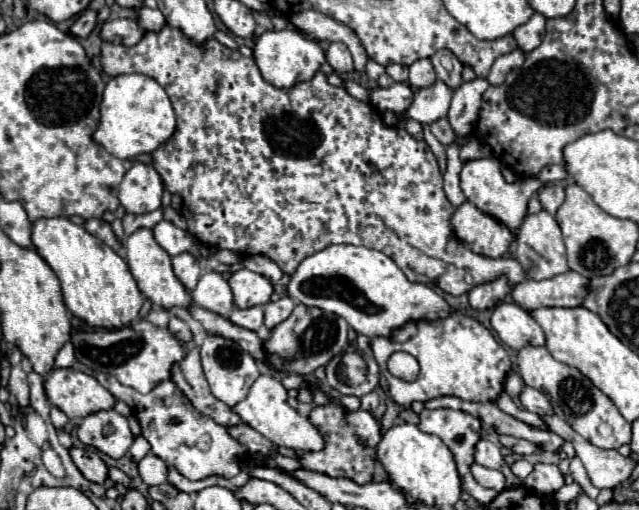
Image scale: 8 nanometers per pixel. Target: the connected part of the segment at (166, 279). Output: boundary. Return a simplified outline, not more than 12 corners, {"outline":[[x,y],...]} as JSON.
{"outline":[[150,228],[124,242],[126,262],[154,306],[188,308],[170,254]]}

